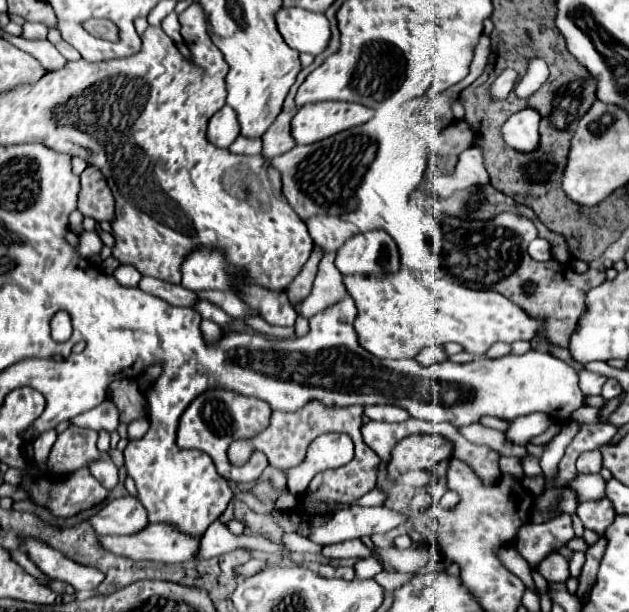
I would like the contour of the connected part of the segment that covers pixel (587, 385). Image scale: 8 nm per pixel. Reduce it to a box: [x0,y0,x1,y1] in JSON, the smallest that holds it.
[579,370,605,394]

